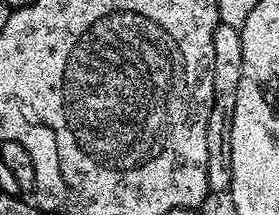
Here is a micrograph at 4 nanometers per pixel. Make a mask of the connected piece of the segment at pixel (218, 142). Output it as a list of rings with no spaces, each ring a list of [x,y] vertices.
[[[218,25],[215,32],[213,111],[207,120],[207,184],[214,195],[224,195],[231,184],[231,124],[235,116],[235,96],[239,96],[239,76],[243,76],[241,31],[235,27]]]

